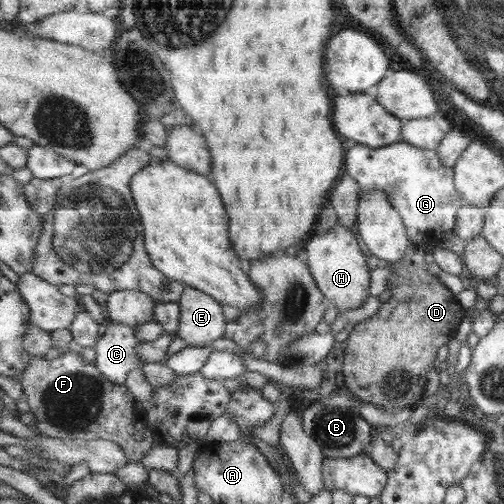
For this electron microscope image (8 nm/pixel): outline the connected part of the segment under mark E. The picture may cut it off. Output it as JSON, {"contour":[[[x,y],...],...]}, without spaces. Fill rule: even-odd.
{"contour":[[[187,286],[178,303],[181,305],[178,333],[188,346],[212,347],[213,341],[225,337],[228,322],[223,305],[209,293]]]}

